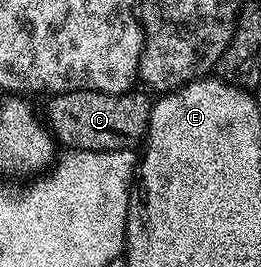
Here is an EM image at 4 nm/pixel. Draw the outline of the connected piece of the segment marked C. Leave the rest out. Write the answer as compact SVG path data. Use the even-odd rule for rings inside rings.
M60 91L47 103L45 123L54 142L76 151L119 151L135 149L144 142L152 100L143 95L106 95L100 91Z

